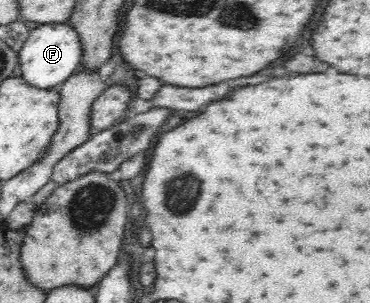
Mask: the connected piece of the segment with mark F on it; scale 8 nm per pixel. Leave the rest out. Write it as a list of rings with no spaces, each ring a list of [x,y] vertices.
[[[67,22],[42,24],[30,30],[29,37],[18,53],[23,79],[38,88],[52,88],[70,78],[79,69],[83,57],[80,35]]]

